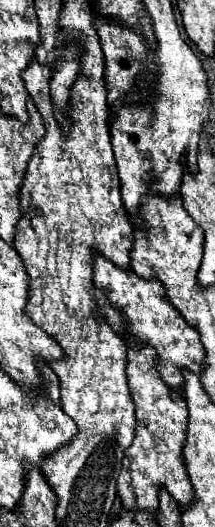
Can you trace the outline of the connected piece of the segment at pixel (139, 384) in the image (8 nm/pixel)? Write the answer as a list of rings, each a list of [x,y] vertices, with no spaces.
[[[94,287],[94,299],[96,299],[96,317],[106,321],[114,333],[118,333],[126,343],[126,379],[128,389],[134,401],[136,411],[136,435],[132,445],[124,451],[122,459],[122,471],[118,477],[118,495],[122,499],[124,509],[132,511],[158,511],[158,489],[164,487],[170,491],[170,495],[180,505],[190,505],[194,501],[194,491],[188,479],[188,473],[184,471],[184,459],[182,459],[182,445],[186,443],[186,425],[188,425],[188,407],[180,391],[170,389],[162,377],[156,371],[156,355],[152,347],[130,347],[130,341],[126,339],[126,331],[122,331],[122,315],[106,303],[106,293],[98,291]]]

